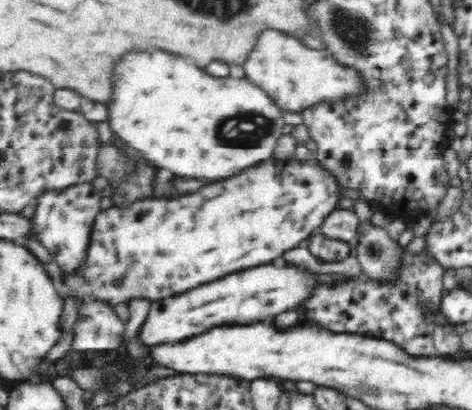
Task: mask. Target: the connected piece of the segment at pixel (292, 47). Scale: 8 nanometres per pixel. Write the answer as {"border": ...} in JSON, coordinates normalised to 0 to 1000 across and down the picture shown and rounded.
{"border":[[[559,68],[547,83],[542,112],[525,127],[513,156],[528,202],[559,222],[595,271],[636,276],[648,259],[720,239],[758,224],[758,183],[737,166],[720,166],[695,124],[661,122],[636,102],[636,93]]]}

